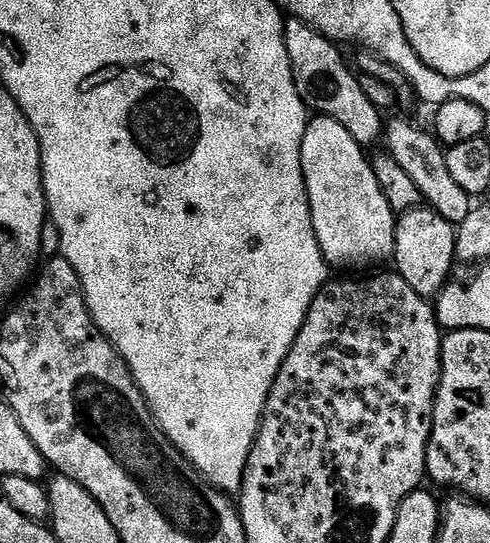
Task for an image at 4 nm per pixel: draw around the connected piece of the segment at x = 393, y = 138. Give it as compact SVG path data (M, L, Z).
M389 120L382 141L383 144L388 144L385 145L386 152L394 159L394 163L398 163L398 167L402 167L402 171L406 171L410 179L414 179L418 191L422 191L427 208L442 215L442 219L446 219L451 225L460 226L474 208L474 197L473 194L462 191L458 183L454 183L450 167L446 167L445 146L429 130L427 133L408 121Z

